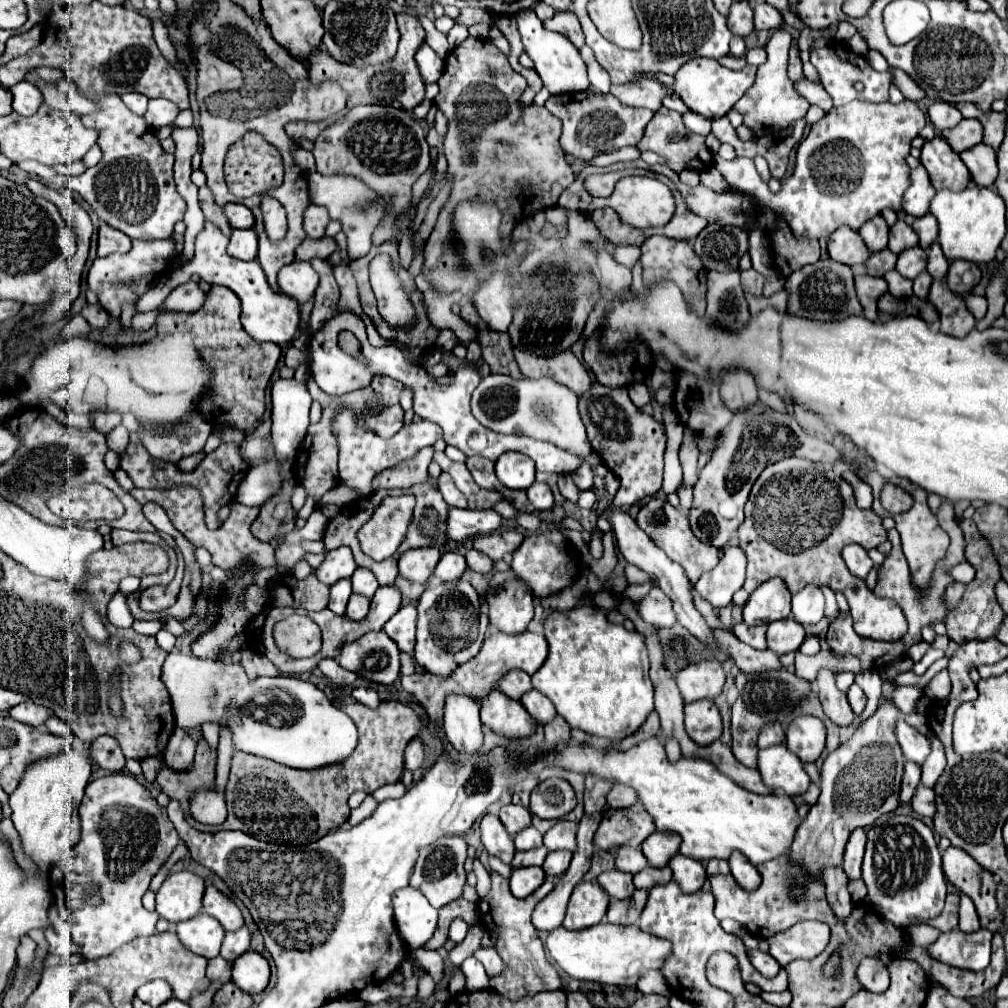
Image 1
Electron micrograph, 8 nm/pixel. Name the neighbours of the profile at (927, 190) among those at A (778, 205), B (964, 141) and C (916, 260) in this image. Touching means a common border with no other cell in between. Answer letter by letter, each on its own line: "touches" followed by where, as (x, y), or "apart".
A: touches (905, 189)
B: apart
C: apart

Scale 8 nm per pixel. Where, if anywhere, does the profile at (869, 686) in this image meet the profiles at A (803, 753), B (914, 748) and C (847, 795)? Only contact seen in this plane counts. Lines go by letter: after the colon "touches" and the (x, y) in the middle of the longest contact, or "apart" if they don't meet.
A: apart
B: apart
C: touches (871, 715)

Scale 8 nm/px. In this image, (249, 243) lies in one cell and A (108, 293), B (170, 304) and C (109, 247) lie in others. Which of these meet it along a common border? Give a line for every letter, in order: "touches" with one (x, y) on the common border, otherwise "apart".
A: apart
B: apart
C: apart

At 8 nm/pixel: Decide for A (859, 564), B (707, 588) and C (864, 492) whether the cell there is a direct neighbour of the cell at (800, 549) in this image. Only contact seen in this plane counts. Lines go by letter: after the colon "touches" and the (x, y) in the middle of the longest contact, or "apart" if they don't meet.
A: touches (845, 561)
B: touches (746, 561)
C: touches (853, 492)

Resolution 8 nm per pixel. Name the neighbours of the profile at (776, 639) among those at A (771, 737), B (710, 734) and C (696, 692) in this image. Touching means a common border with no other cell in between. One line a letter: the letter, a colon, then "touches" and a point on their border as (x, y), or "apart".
A: apart
B: apart
C: apart

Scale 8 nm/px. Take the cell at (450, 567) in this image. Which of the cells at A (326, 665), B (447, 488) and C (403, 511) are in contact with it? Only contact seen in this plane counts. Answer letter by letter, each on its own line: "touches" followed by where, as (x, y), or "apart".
A: apart
B: apart
C: apart

